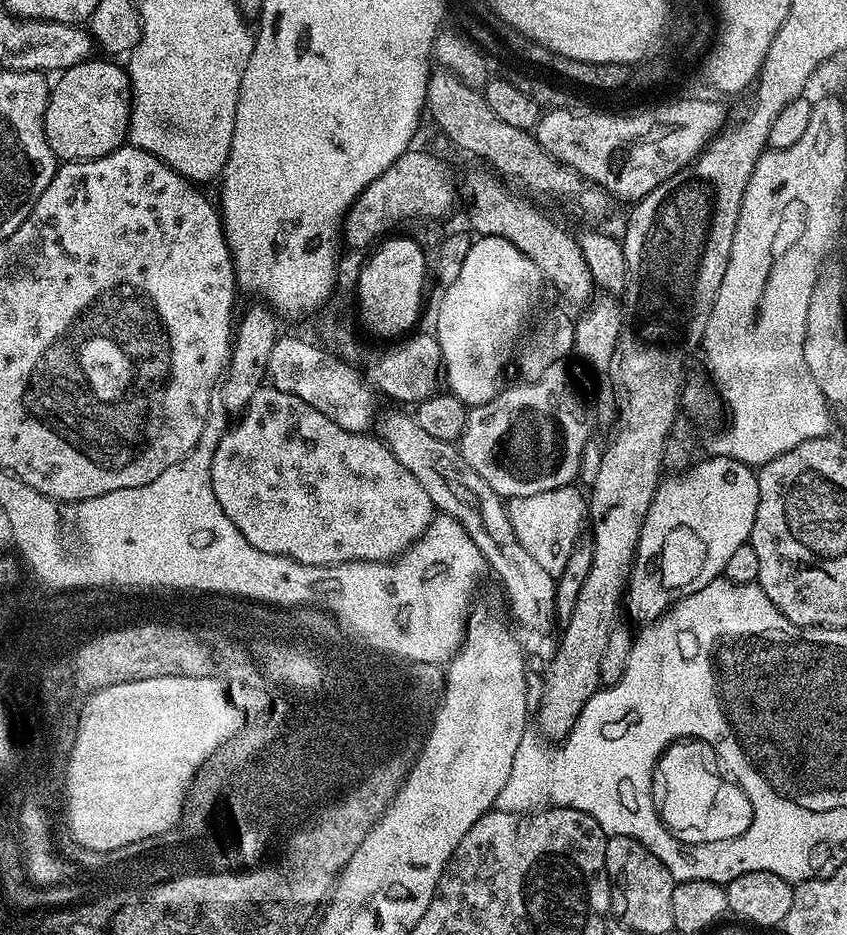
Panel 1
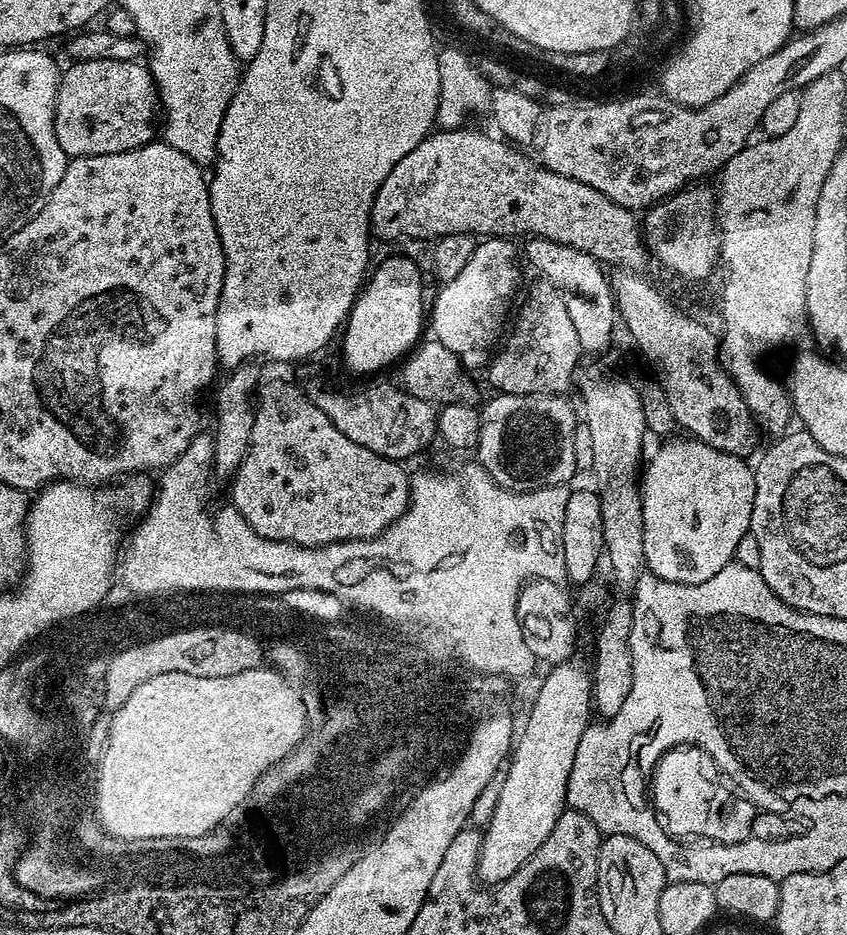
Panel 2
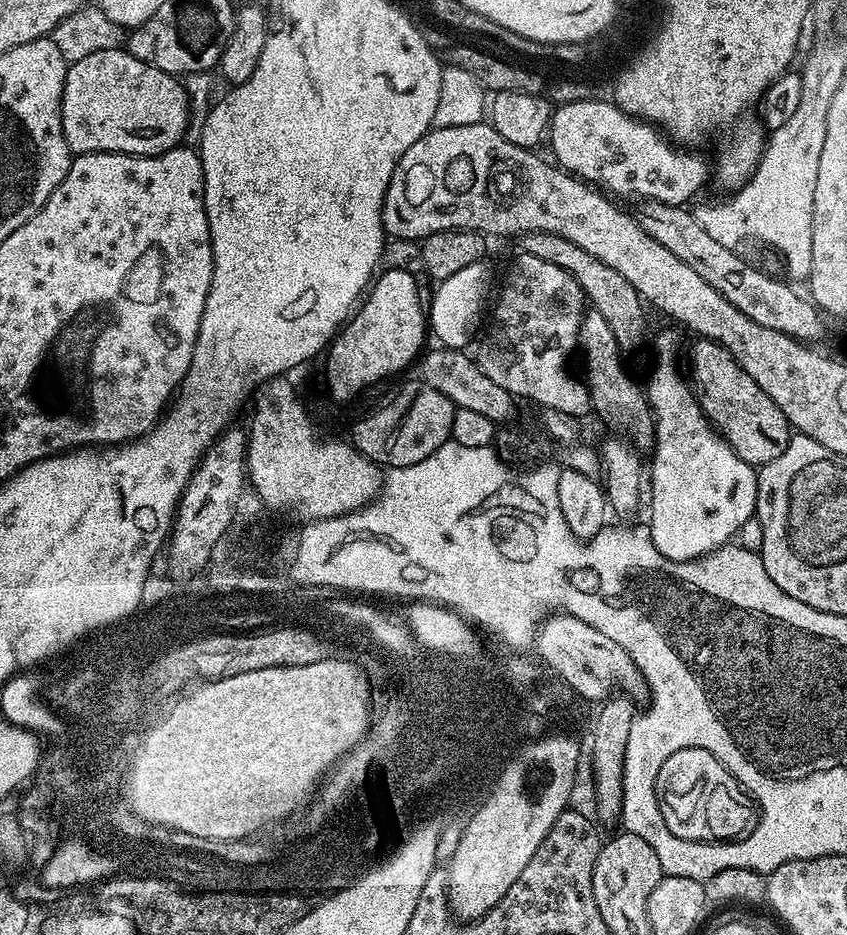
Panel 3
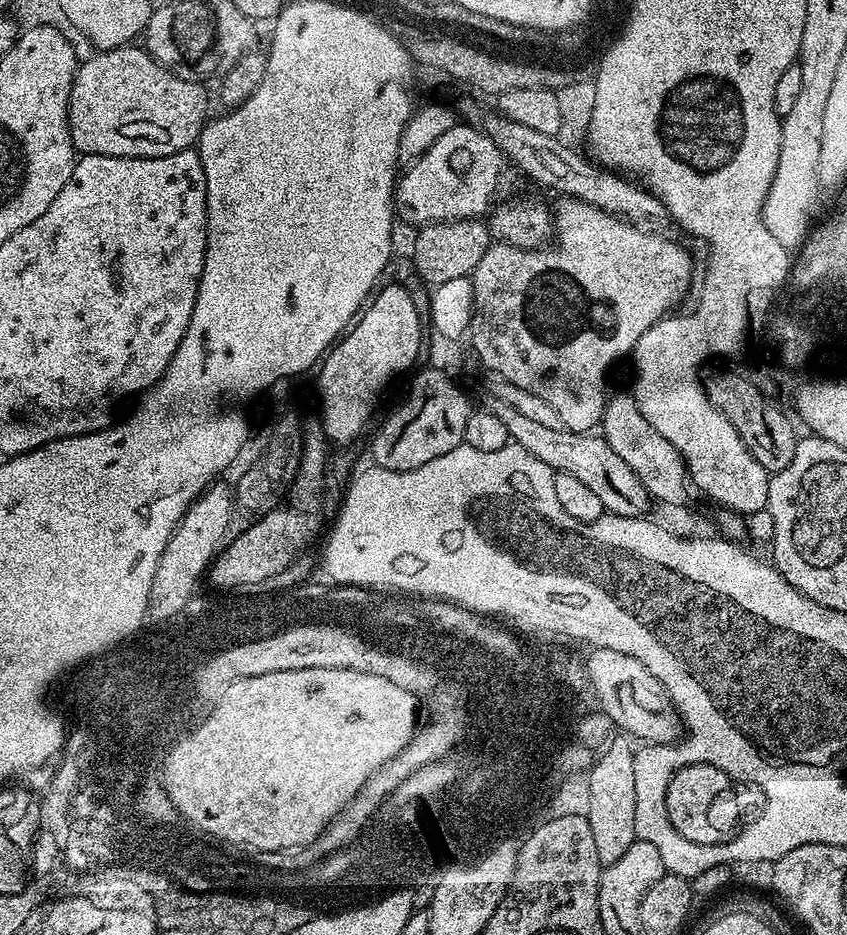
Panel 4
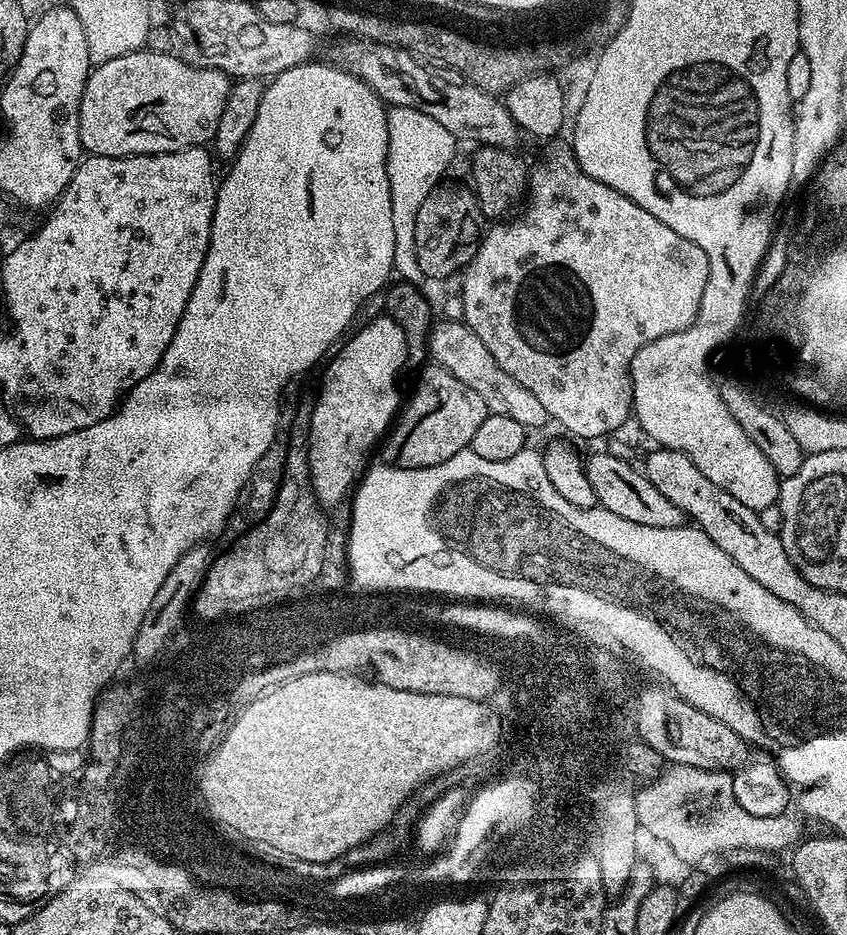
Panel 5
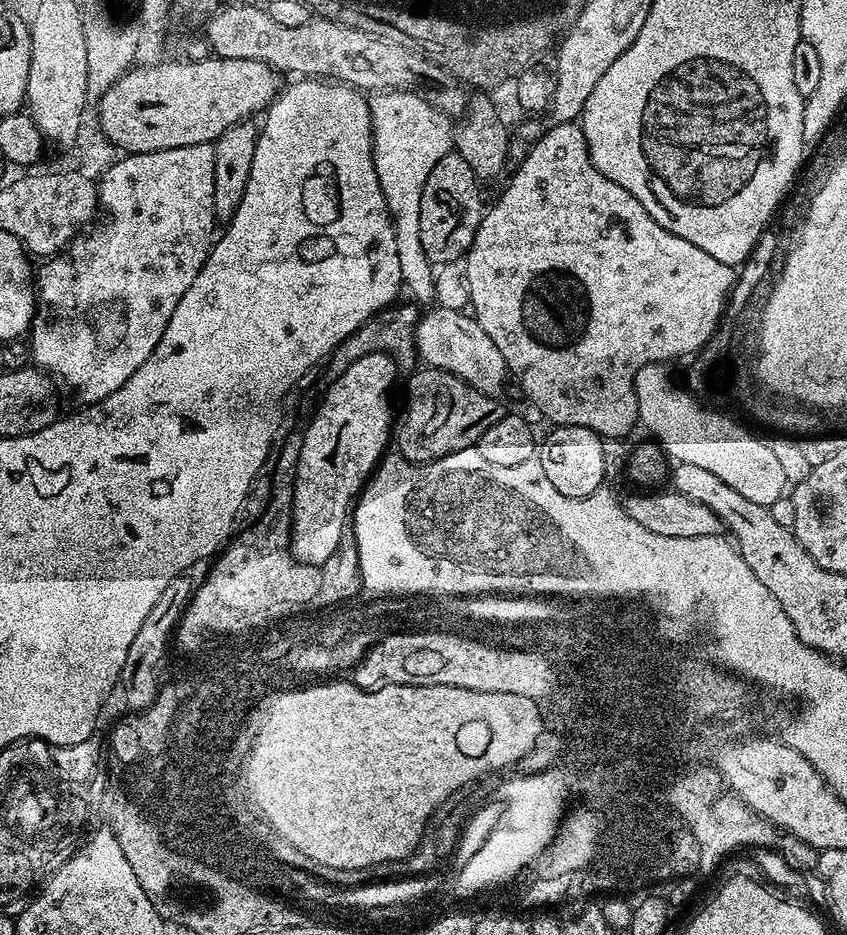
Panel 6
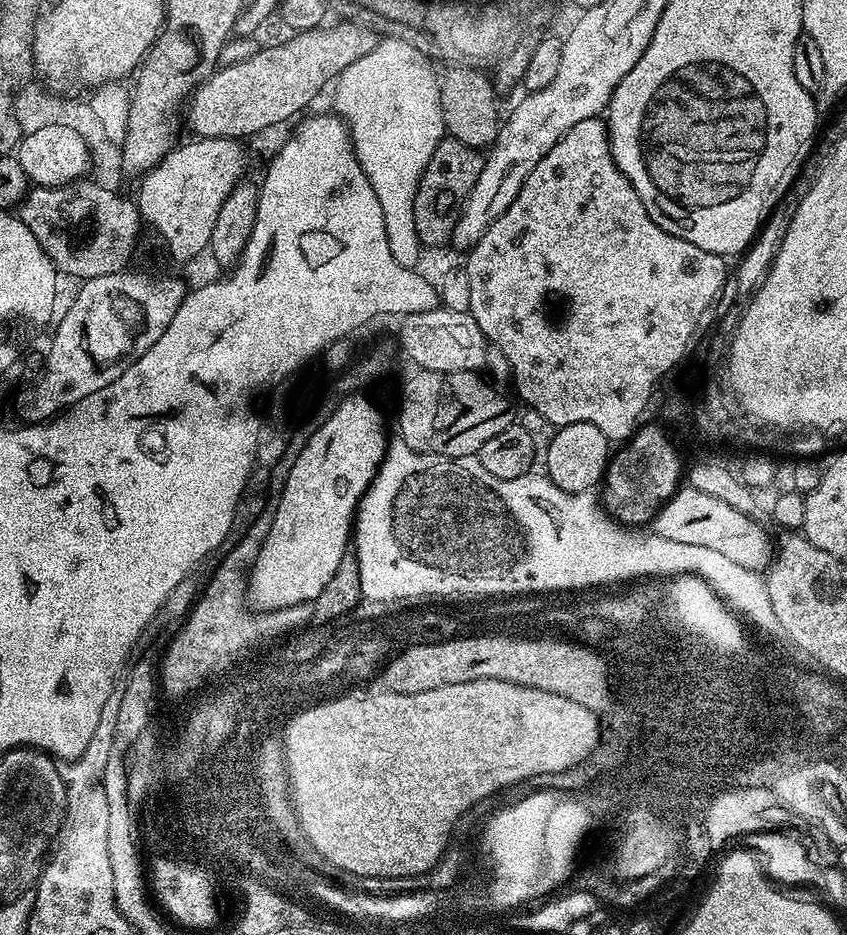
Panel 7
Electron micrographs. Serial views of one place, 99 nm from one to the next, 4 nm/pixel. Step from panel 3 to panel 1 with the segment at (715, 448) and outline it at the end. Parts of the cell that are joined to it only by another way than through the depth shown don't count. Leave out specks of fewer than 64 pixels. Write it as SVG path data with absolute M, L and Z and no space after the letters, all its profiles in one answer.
M709 455L707 459L697 459L684 472L661 479L656 487L626 583L626 612L628 608L629 618L637 620L640 626L659 620L668 609L677 607L690 594L703 592L707 584L717 583L734 550L752 539L754 514L758 514L757 473L734 458Z

